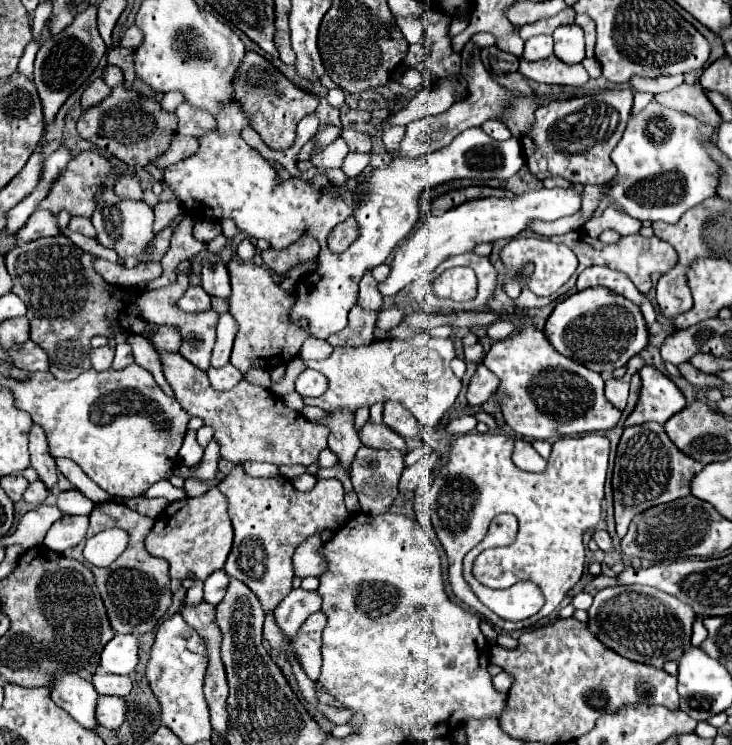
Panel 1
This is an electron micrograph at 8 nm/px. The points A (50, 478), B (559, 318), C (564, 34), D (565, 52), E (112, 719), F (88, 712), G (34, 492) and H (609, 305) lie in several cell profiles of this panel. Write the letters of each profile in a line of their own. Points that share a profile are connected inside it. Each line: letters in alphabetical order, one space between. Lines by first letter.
A
B H
C D
E
F
G

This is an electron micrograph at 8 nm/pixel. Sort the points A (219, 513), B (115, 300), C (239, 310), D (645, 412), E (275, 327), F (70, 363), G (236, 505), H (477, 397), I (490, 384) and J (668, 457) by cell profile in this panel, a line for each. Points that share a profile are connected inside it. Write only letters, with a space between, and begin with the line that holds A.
A
B F
C E
D
G
H I
J

